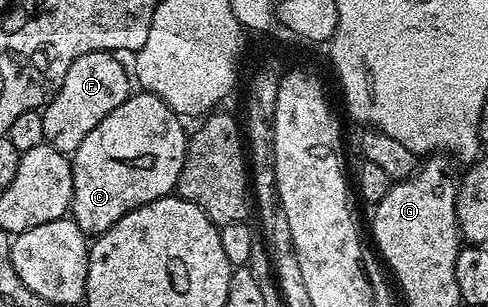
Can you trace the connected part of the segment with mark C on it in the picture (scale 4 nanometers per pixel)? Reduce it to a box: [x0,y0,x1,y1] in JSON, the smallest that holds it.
[70,92,188,236]

